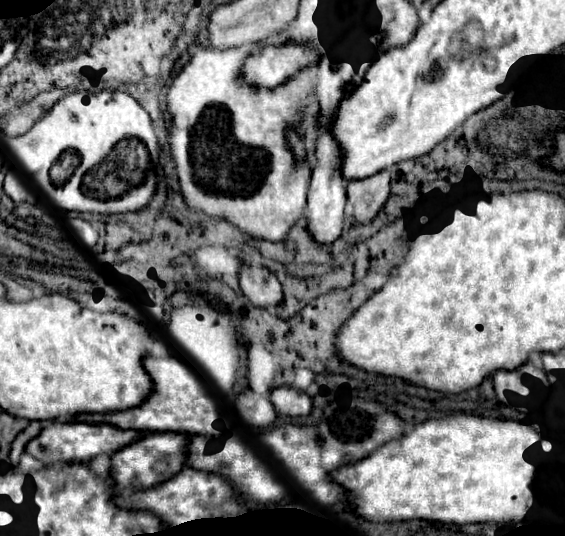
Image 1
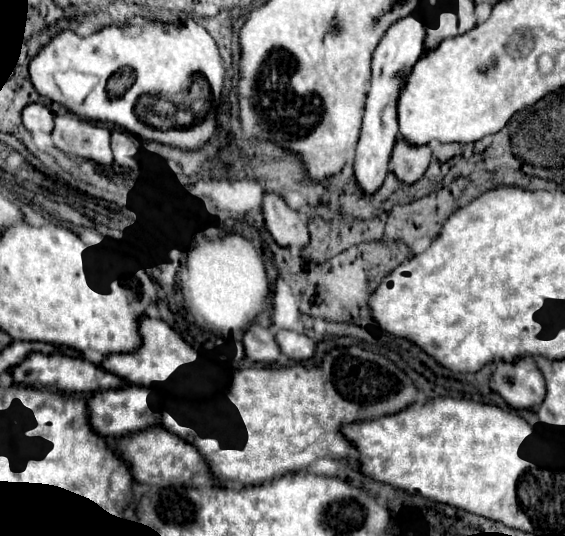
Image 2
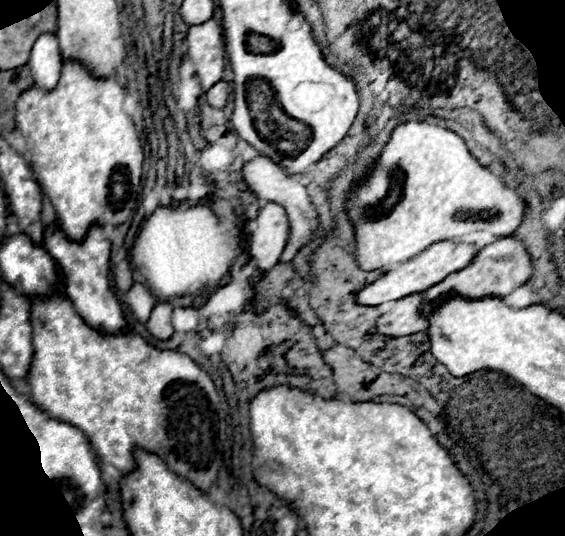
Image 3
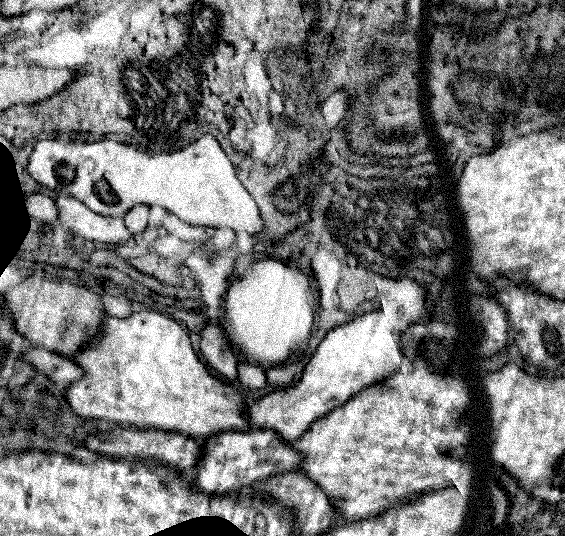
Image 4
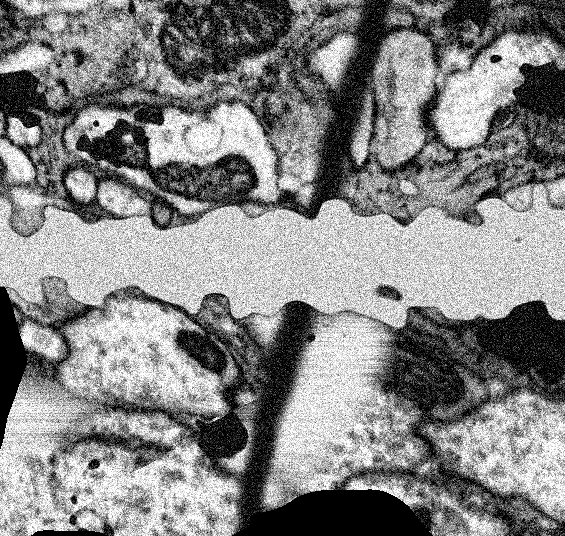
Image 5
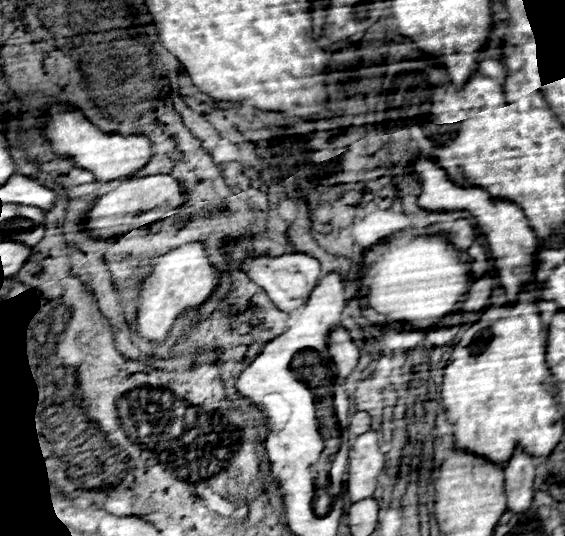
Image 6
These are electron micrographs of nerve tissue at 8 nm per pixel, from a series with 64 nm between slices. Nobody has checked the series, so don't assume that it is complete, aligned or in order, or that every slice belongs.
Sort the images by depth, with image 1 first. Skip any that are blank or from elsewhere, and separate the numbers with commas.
1, 2, 3, 5, 6, 4

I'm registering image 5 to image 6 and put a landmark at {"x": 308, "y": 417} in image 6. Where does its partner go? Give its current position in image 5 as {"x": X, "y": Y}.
{"x": 187, "y": 164}

